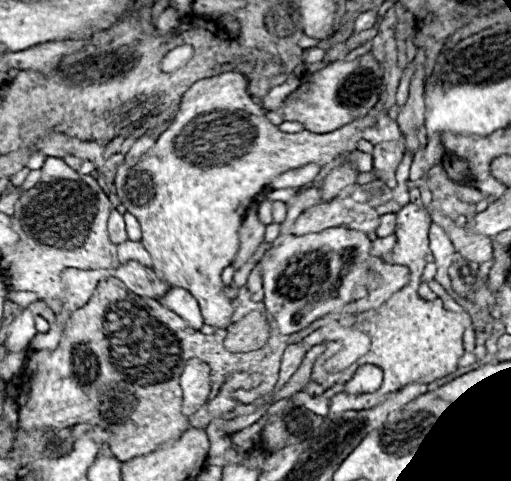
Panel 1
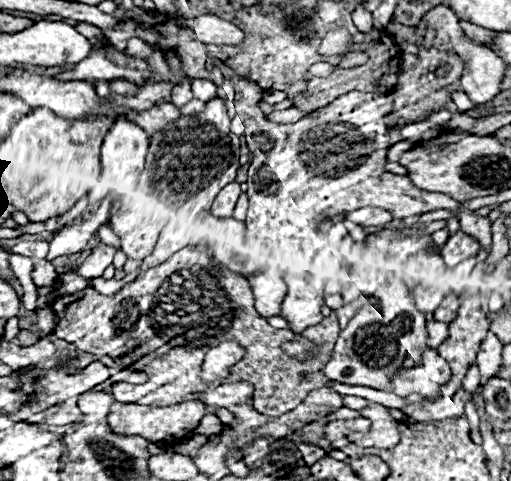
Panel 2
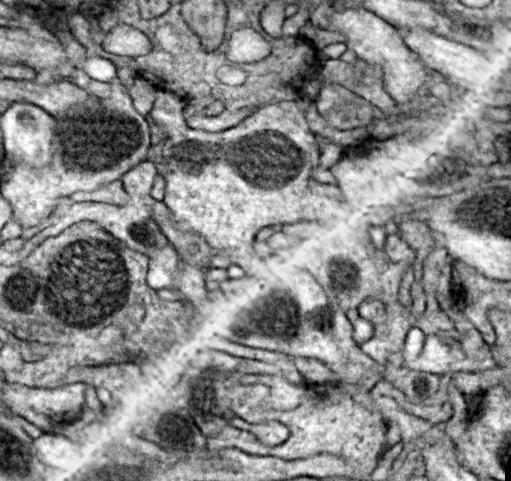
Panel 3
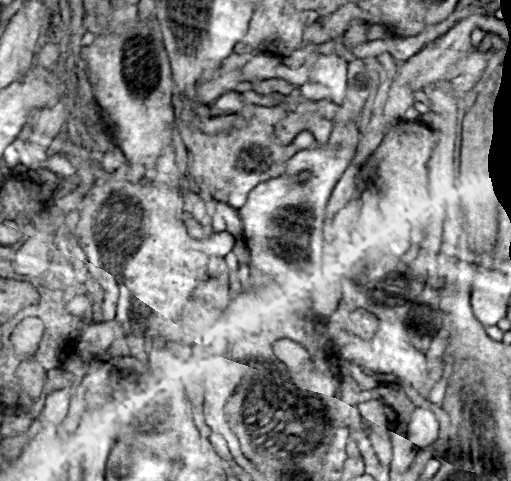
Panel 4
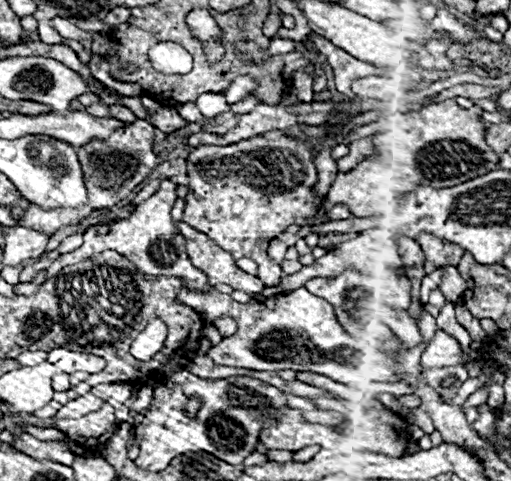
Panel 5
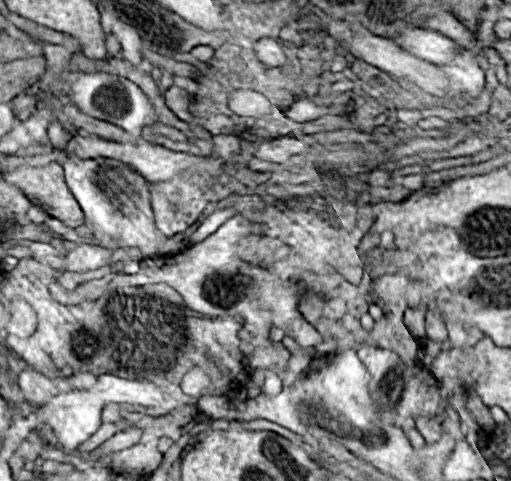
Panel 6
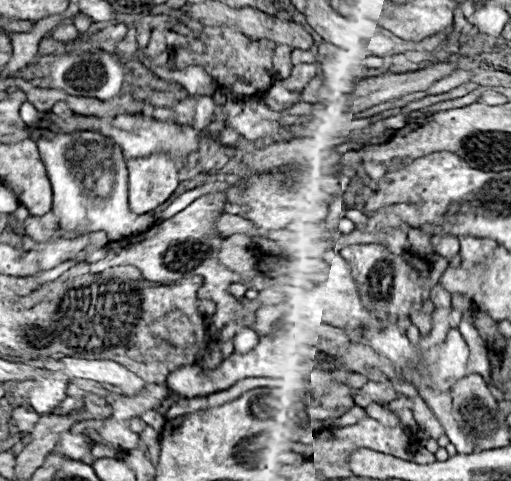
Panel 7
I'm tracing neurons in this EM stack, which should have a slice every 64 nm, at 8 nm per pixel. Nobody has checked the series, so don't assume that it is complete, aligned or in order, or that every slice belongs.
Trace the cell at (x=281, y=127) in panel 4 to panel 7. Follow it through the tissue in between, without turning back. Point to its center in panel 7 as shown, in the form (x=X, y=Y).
(x=424, y=324)

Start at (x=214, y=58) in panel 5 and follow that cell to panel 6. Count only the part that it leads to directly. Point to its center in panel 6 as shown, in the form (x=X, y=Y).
(x=273, y=54)

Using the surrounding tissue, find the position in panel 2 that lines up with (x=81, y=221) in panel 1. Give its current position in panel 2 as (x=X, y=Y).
(x=202, y=177)

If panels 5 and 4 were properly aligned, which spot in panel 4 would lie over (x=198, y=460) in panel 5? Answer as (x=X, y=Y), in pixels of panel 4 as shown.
(x=417, y=319)

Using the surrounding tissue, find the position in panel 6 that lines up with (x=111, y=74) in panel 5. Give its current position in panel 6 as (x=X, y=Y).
(x=185, y=108)

